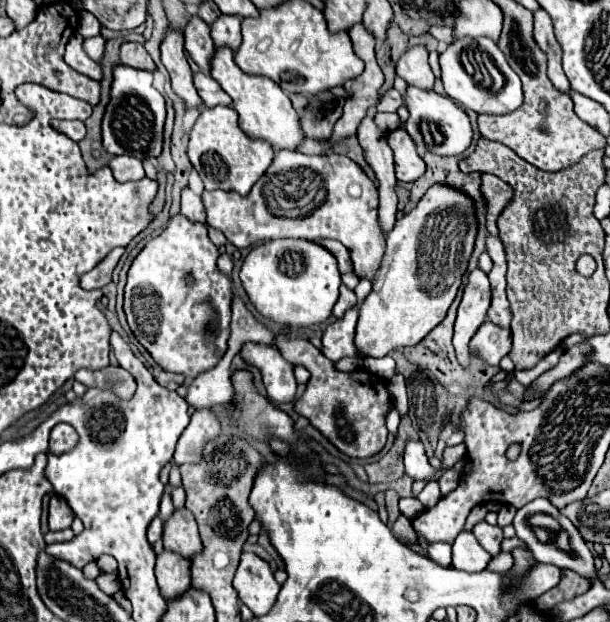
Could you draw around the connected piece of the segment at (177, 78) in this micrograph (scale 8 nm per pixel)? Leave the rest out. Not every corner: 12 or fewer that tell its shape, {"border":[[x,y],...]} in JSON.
{"border":[[168,27],[162,63],[186,109],[200,109],[184,37]]}

